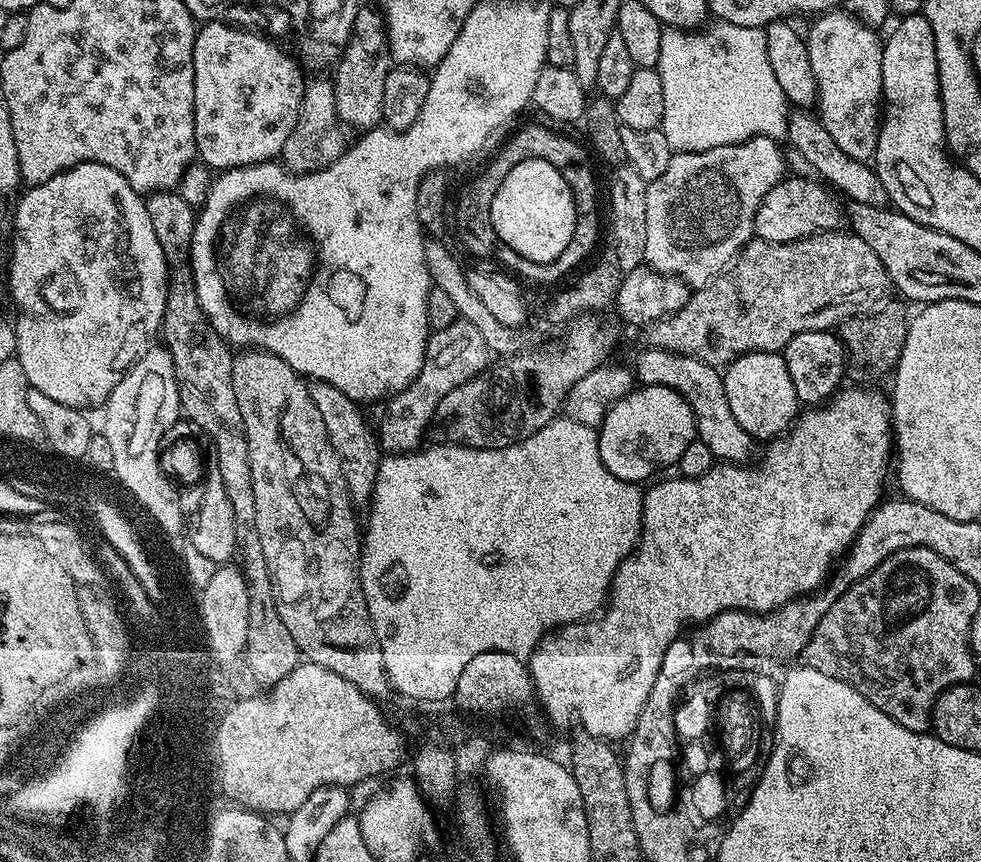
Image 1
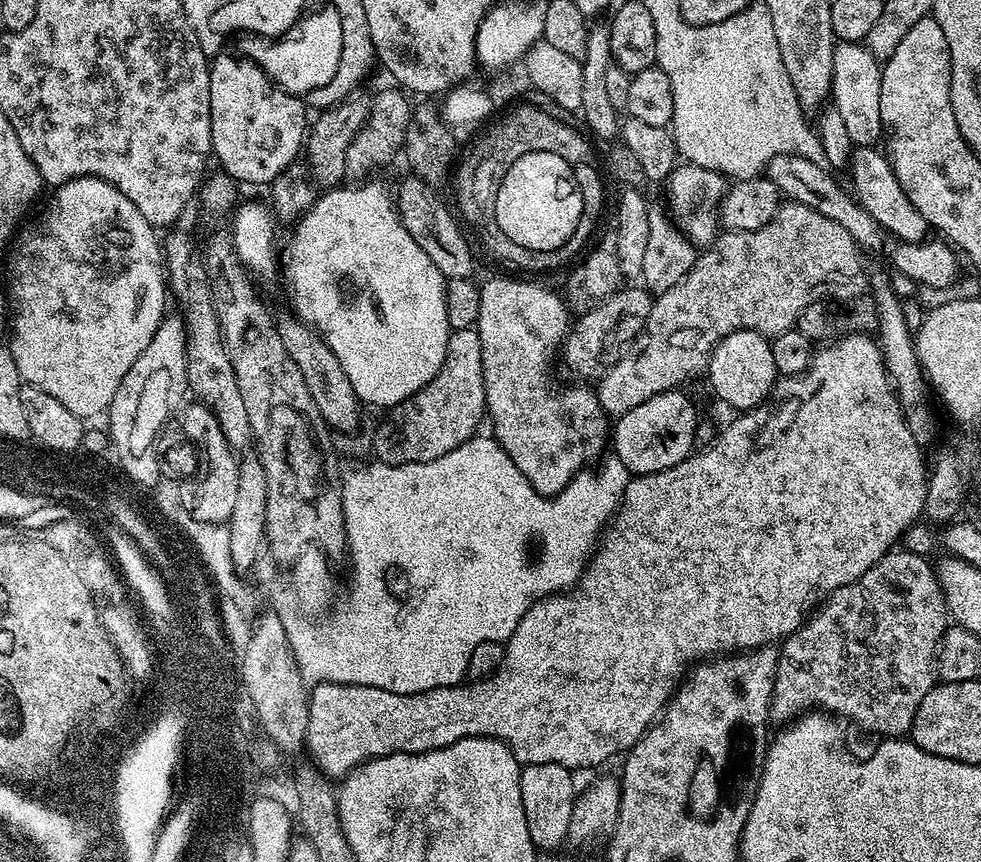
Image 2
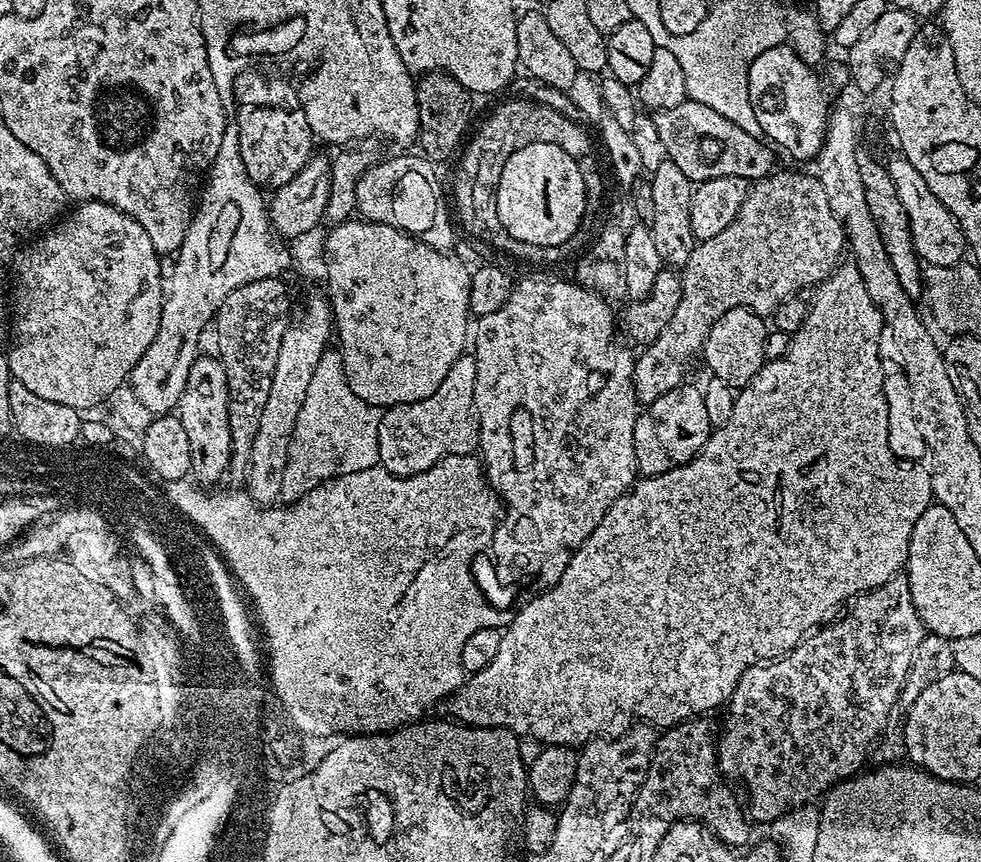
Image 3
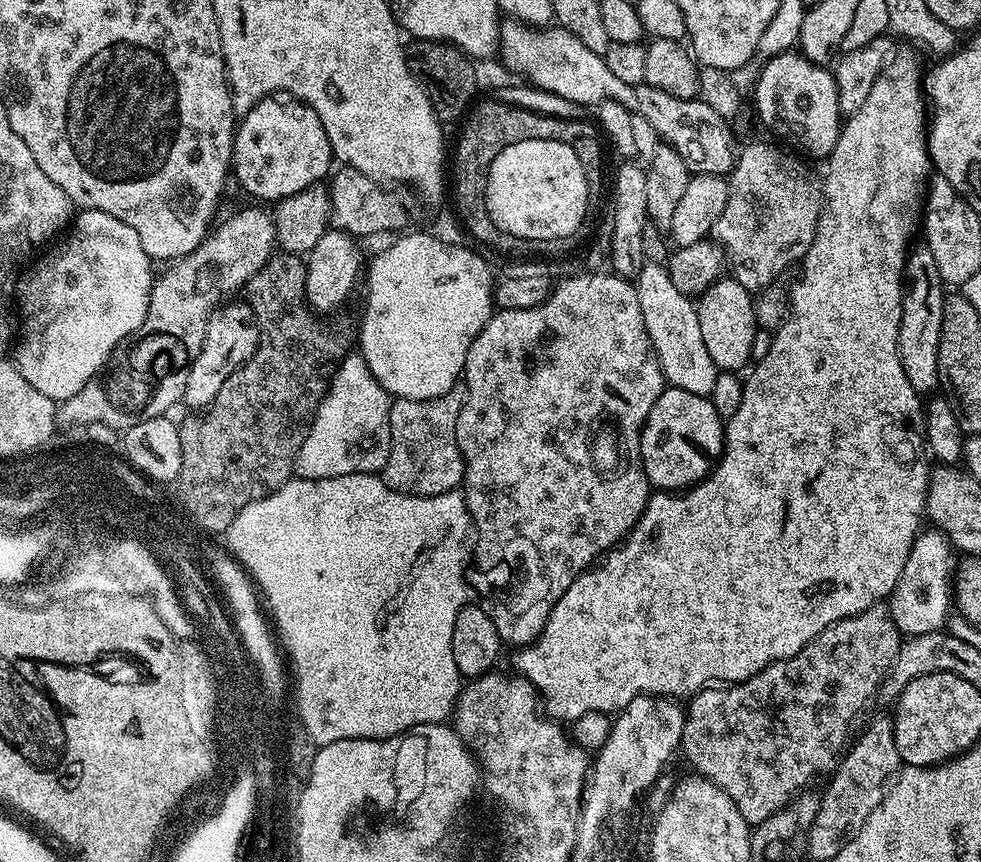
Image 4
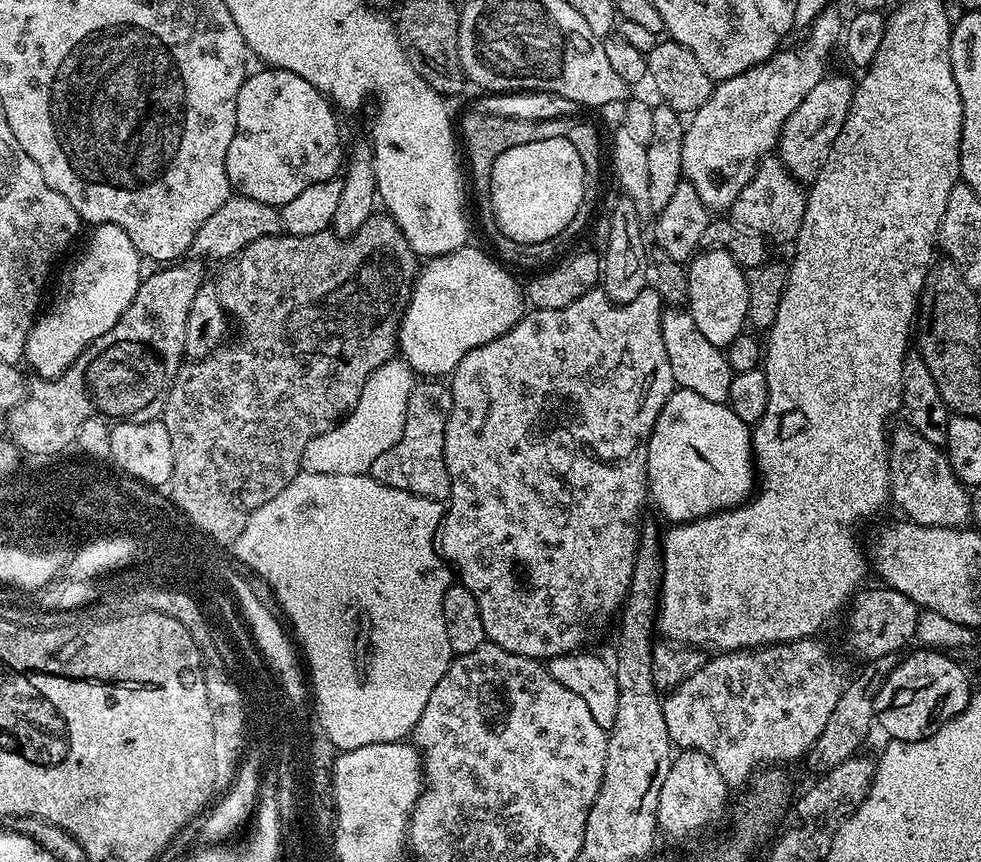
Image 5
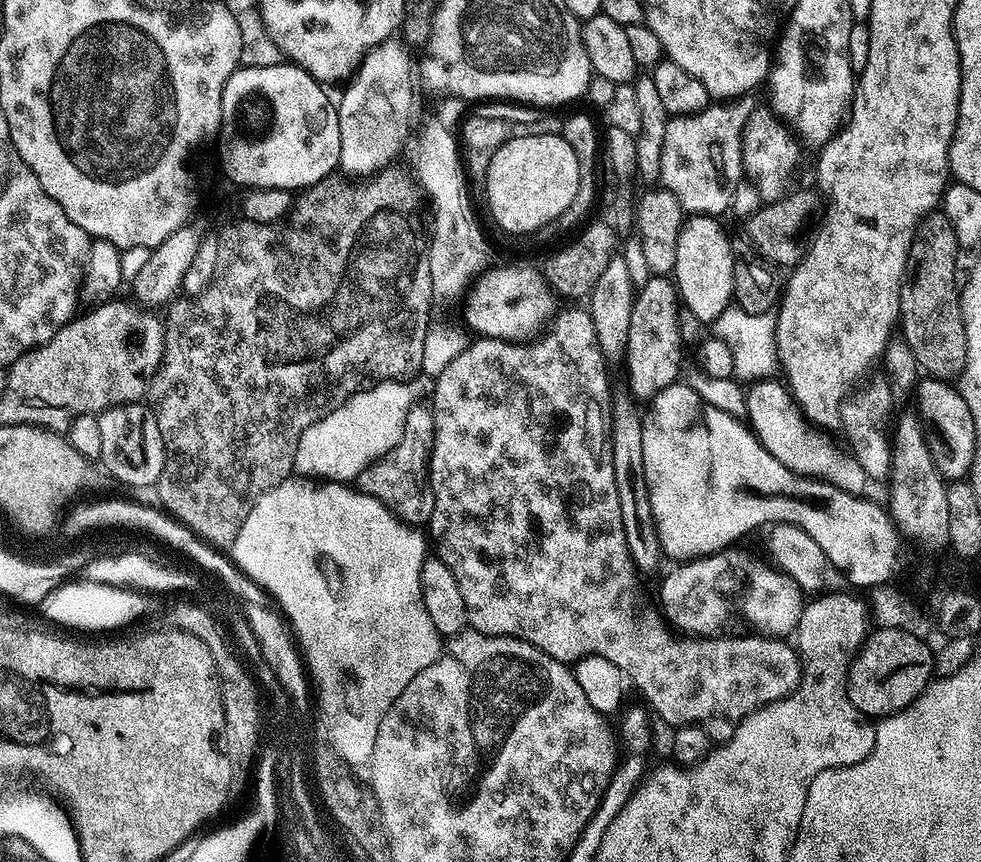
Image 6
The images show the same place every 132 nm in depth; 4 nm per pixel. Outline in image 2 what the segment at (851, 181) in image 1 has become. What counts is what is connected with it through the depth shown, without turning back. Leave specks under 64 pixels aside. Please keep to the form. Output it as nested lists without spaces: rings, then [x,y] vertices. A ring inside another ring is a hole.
[[[871,145],[857,147],[848,163],[848,170],[852,172],[852,190],[860,205],[881,228],[893,239],[901,243],[917,244],[927,239],[930,232],[930,225],[917,208],[906,197],[905,189],[898,182],[897,176],[892,170],[885,153],[876,151]]]

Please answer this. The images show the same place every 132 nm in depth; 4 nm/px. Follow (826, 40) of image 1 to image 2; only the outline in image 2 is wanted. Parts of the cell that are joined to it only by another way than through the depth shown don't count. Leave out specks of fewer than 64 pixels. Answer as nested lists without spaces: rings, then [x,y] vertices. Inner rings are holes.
[[[837,43],[834,50],[834,68],[830,100],[842,114],[842,122],[846,122],[846,134],[852,139],[853,145],[875,145],[884,123],[880,117],[882,102],[882,71],[881,61],[876,60],[863,43]]]

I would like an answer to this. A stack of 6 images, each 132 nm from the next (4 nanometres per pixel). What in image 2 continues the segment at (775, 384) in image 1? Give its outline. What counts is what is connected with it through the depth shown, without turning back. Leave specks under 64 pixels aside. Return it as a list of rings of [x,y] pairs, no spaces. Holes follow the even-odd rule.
[[[738,330],[734,334],[726,334],[726,338],[718,341],[716,349],[708,357],[707,376],[713,394],[722,403],[729,404],[735,410],[758,407],[768,399],[772,385],[778,379],[769,337],[754,330]]]

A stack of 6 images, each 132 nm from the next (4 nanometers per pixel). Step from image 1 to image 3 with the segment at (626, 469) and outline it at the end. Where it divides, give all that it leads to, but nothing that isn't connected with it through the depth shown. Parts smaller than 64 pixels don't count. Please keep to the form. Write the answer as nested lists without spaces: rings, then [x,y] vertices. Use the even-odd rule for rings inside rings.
[[[691,382],[680,384],[674,390],[662,394],[637,415],[634,426],[634,458],[641,477],[657,476],[666,470],[674,470],[693,460],[714,429],[706,416],[703,391]]]

